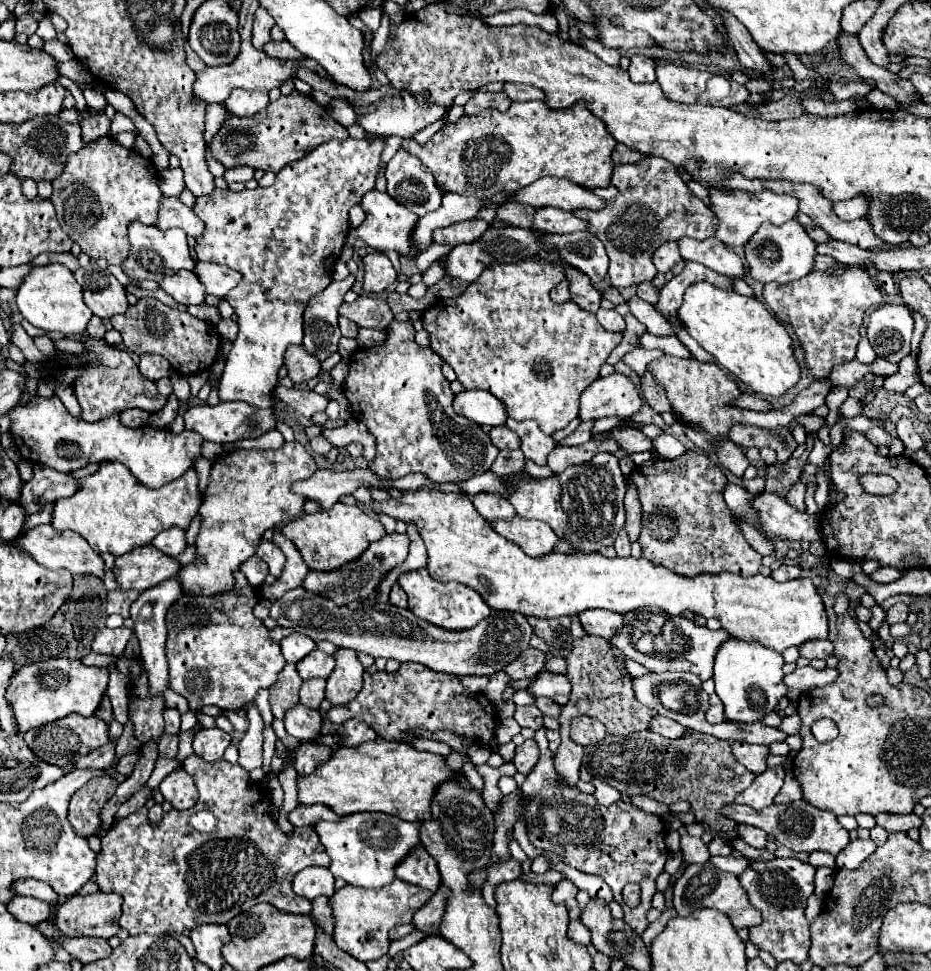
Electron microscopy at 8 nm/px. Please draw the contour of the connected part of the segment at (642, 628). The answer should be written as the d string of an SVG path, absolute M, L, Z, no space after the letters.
M637 610L623 616L625 624L619 634L615 634L609 642L619 648L625 658L631 658L643 664L651 672L693 672L701 680L713 678L713 658L715 650L723 644L723 640L731 638L725 630L709 630L707 626L697 626L683 616L669 616L665 612Z

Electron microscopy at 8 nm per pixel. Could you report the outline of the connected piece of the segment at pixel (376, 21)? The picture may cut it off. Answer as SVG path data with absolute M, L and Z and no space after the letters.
M367 6L359 13L359 17L364 22L364 24L371 30L371 38L373 39L374 34L380 26L380 21L382 18L381 8Z

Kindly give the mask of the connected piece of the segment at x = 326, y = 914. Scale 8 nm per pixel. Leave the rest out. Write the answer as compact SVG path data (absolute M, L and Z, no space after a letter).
M319 896L311 904L313 904L313 910L311 910L313 922L323 926L327 934L333 934L333 914L331 914L331 906L329 906L329 898Z

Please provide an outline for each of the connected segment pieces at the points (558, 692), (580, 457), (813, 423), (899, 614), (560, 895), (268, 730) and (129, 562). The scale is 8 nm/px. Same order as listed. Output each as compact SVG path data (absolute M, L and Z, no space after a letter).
M541 672L537 674L537 680L529 684L529 692L535 696L547 696L555 704L565 706L569 702L569 678L561 674L551 674L551 672Z
M589 440L587 444L581 444L581 446L563 446L563 444L557 444L553 448L553 452L547 456L547 466L555 474L559 474L567 466L589 462L597 452L599 452L599 444L593 442L593 440Z
M803 414L799 418L795 418L797 424L803 424L807 428L807 432L819 432L819 428L825 426L825 418L819 418L819 416L809 416L809 414Z
M895 604L887 610L887 622L889 624L897 624L897 622L905 622L907 620L907 604Z
M561 880L557 886L555 886L555 892L553 892L553 902L563 902L563 904L567 904L567 908L569 908L569 918L571 920L575 920L575 918L579 918L579 914L581 914L581 908L579 908L579 904L577 904L577 900L575 900L575 894L577 894L577 886L573 884L573 882L569 882L569 880Z
M272 725L266 726L263 731L263 765L262 769L265 774L271 771L271 760L275 752L275 742L277 736L272 728Z
M141 546L131 554L117 556L115 560L115 582L119 590L147 590L169 578L173 578L179 570L179 562L175 558L167 558L159 554L159 550L151 550L151 546Z

